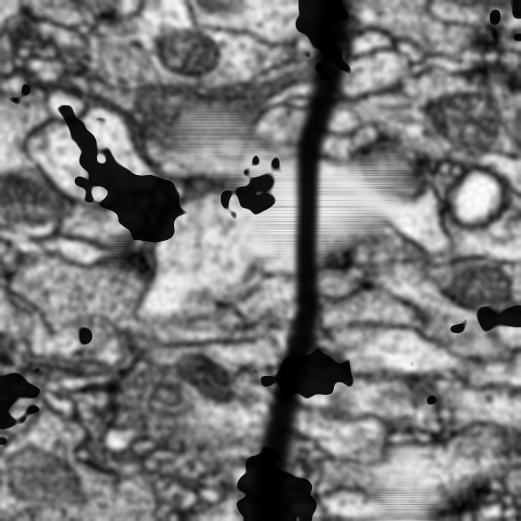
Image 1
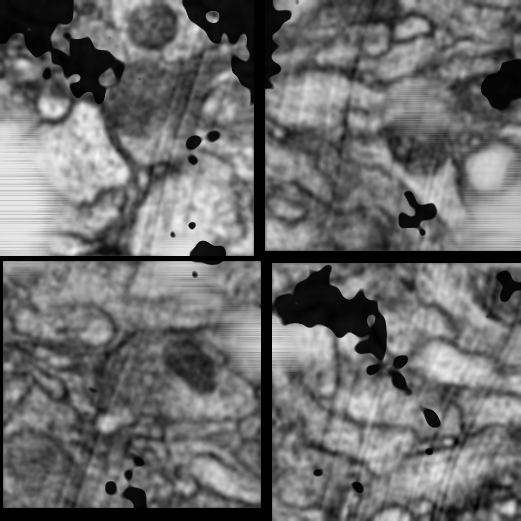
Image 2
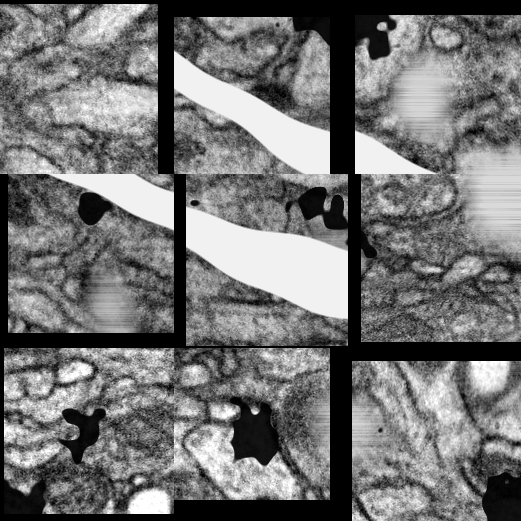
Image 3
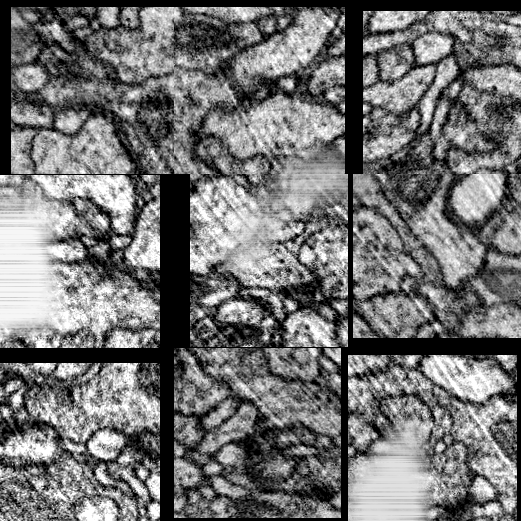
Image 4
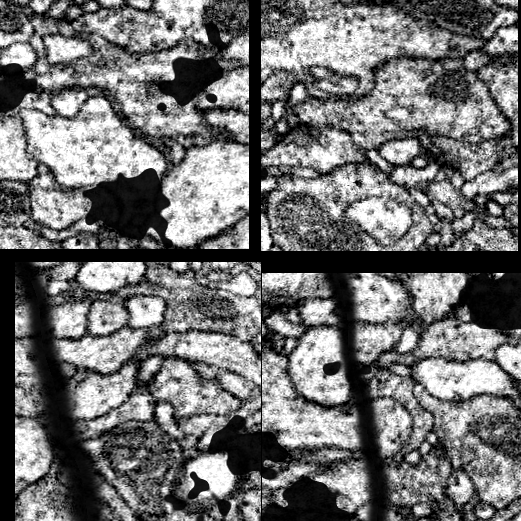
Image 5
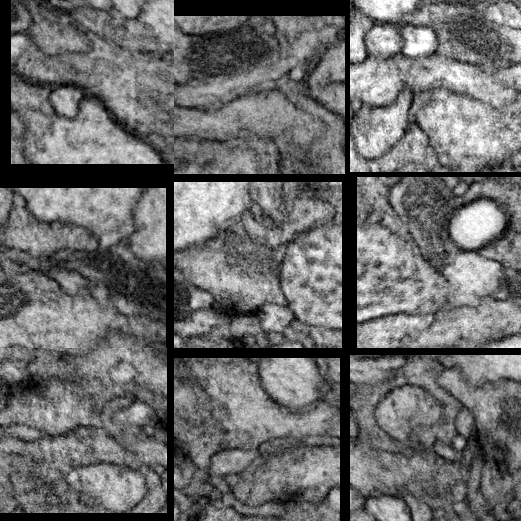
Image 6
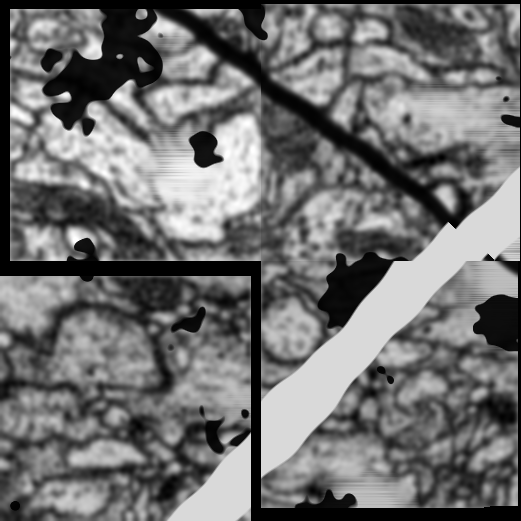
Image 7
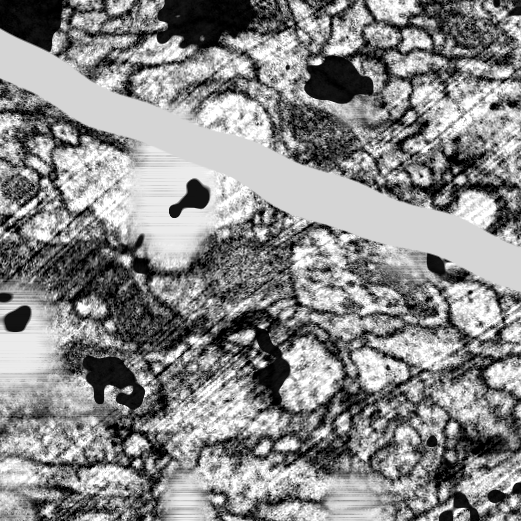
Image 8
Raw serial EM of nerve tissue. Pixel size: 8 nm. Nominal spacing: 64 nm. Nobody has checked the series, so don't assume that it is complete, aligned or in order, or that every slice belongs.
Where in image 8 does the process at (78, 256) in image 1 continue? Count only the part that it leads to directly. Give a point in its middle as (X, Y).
(89, 305)

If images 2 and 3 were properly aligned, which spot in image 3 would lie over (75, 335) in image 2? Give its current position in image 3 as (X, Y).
(415, 204)

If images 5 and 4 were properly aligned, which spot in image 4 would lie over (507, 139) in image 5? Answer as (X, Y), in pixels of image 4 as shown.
(217, 406)

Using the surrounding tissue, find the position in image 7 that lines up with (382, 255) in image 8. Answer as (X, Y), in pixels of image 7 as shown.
(368, 216)

